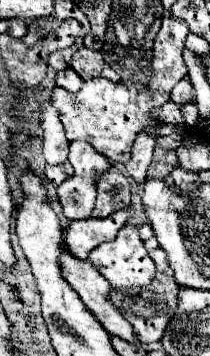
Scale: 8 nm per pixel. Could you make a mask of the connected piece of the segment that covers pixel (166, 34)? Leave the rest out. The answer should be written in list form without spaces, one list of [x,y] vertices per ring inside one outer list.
[[[162,17],[162,27],[156,35],[154,43],[154,59],[152,59],[152,77],[148,85],[122,81],[112,83],[104,77],[96,77],[84,81],[78,93],[68,93],[62,87],[54,87],[52,105],[60,111],[60,121],[64,125],[68,139],[84,139],[94,145],[94,149],[116,163],[126,163],[130,159],[130,147],[136,135],[148,127],[150,111],[168,103],[172,87],[186,75],[186,63],[182,59],[184,39],[188,35],[188,25],[174,17]]]

